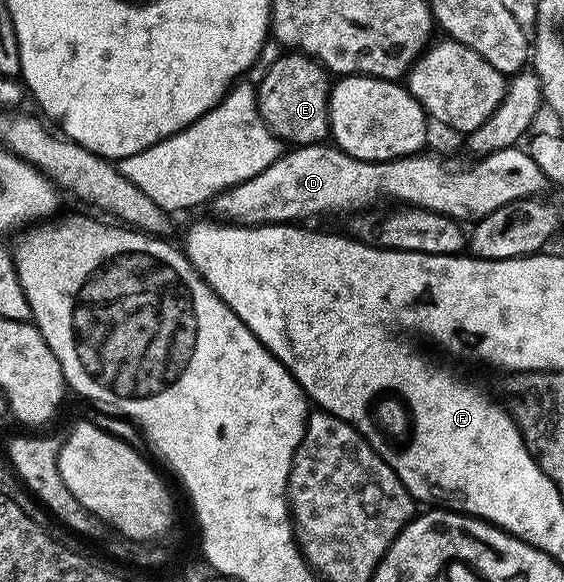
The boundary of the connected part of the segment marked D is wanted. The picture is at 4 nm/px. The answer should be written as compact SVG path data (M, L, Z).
M319 144L316 146L295 146L293 148L287 149L283 154L276 159L272 164L268 164L268 168L264 168L264 172L260 172L256 176L252 176L248 180L244 180L240 184L235 186L230 186L227 190L220 190L217 194L213 195L212 207L219 219L223 222L228 222L231 224L237 224L239 226L272 226L275 224L294 224L299 220L306 220L302 218L310 218L313 214L342 214L345 210L350 210L349 212L362 212L367 209L366 206L369 202L374 202L379 198L380 201L386 202L389 198L395 198L395 203L404 206L419 206L425 210L431 210L432 212L440 212L441 214L446 214L449 218L456 218L459 220L477 220L488 216L492 212L496 212L496 208L504 208L504 204L512 204L516 200L521 198L533 198L535 196L541 195L544 188L547 189L548 183L544 172L540 172L540 167L536 165L536 160L532 160L532 156L522 148L518 146L509 146L503 150L497 150L491 154L483 154L477 160L470 160L467 166L461 166L458 162L445 162L442 158L433 158L432 155L426 154L427 152L419 152L417 154L409 154L406 158L395 158L393 162L365 162L364 160L356 160L352 156L348 156L339 150L337 146L333 144Z

